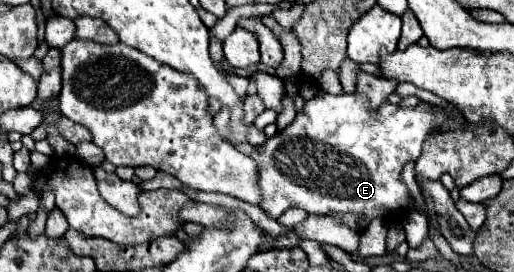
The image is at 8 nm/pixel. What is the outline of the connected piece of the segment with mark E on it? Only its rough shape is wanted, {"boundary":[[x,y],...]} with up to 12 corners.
{"boundary":[[314,96],[252,152],[278,218],[414,210],[442,108]]}

